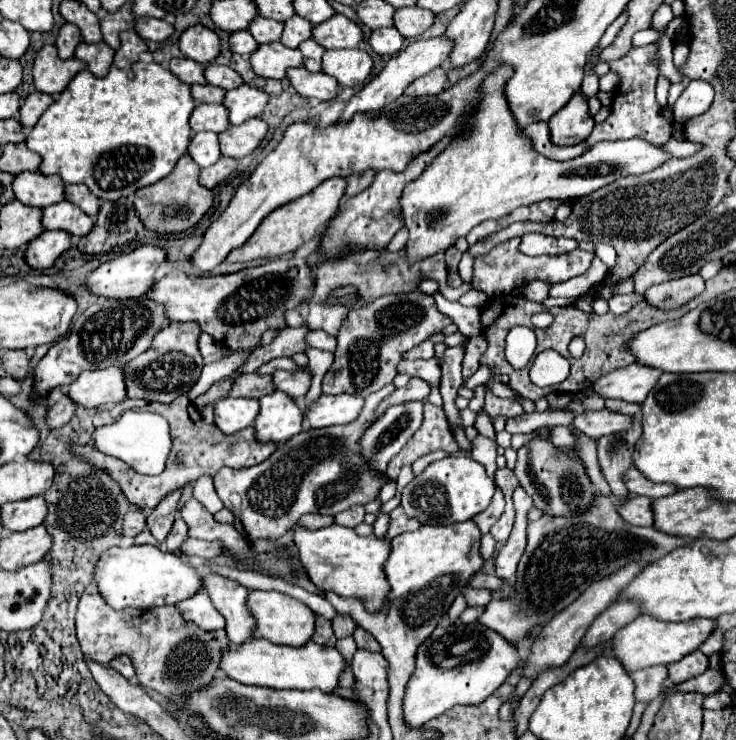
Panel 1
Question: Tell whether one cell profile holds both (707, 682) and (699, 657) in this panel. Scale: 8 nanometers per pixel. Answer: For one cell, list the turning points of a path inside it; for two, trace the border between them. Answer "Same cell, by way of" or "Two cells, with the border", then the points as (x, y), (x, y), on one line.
Two cells, with the border (674, 686), (681, 685), (686, 681), (692, 680), (694, 677), (699, 677), (702, 673), (705, 673), (709, 668)

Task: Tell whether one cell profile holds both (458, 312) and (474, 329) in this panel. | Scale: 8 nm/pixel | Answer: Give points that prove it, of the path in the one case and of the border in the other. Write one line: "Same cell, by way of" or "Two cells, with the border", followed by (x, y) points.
Same cell, by way of (469, 329)

